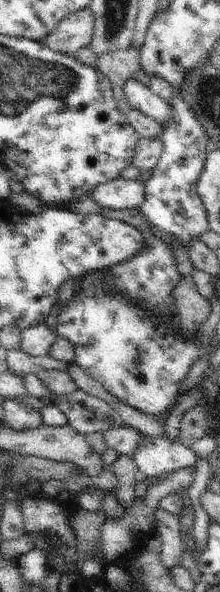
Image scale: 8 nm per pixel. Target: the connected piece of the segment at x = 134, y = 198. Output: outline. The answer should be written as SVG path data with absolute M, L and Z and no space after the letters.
M138 178L135 181L116 179L98 187L91 197L104 208L141 209L142 205L146 203L146 197L148 197L146 183L148 181L140 181Z

